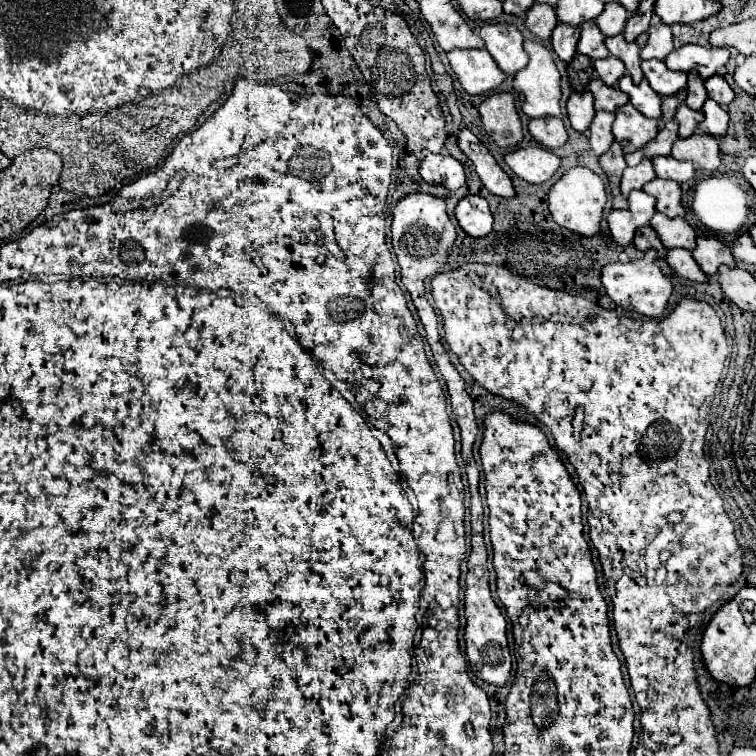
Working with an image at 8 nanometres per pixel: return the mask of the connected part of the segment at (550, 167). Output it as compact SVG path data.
M522 147L506 153L506 165L528 183L546 183L560 167L560 159L546 147Z

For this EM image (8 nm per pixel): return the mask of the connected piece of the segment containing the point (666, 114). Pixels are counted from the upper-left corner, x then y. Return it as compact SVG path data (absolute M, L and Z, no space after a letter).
M676 93L676 95L668 95L668 97L662 97L662 117L660 117L660 129L674 117L676 113L676 107L684 101L684 93Z

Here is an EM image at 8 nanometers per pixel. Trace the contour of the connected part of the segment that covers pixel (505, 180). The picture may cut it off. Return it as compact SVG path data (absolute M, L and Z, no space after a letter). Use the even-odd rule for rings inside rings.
M470 129L460 131L458 145L466 153L466 157L474 163L474 169L476 169L480 181L492 195L498 195L504 199L512 199L516 195L510 177L502 171L502 167L496 163L496 159L488 153L488 149L478 141L478 137Z

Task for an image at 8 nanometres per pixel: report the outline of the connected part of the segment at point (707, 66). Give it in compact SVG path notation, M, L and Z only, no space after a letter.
M688 43L680 49L674 49L668 57L666 57L666 65L674 71L692 71L696 69L700 73L702 79L712 77L720 67L724 67L730 59L730 51L728 49L718 49L718 47L702 47L702 45L694 45Z

